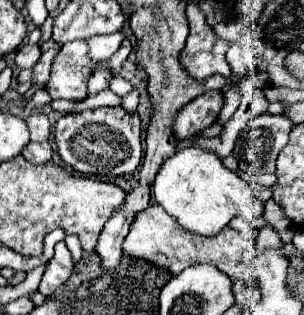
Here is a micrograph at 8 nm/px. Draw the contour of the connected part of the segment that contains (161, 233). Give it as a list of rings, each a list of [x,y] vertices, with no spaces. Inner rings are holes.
[[[158,203],[148,205],[142,213],[138,213],[138,217],[134,217],[130,225],[130,233],[126,235],[126,241],[124,241],[124,255],[128,259],[140,259],[140,261],[152,263],[158,269],[168,271],[172,277],[184,271],[186,267],[192,267],[198,263],[210,263],[218,267],[220,271],[224,271],[230,279],[244,279],[250,285],[258,287],[258,281],[250,277],[252,257],[250,253],[244,251],[242,237],[238,231],[234,231],[232,227],[226,227],[222,229],[222,233],[214,237],[202,237],[198,233],[190,233],[188,229],[182,229],[182,225],[178,225],[178,221],[174,221],[174,217],[170,217]]]

